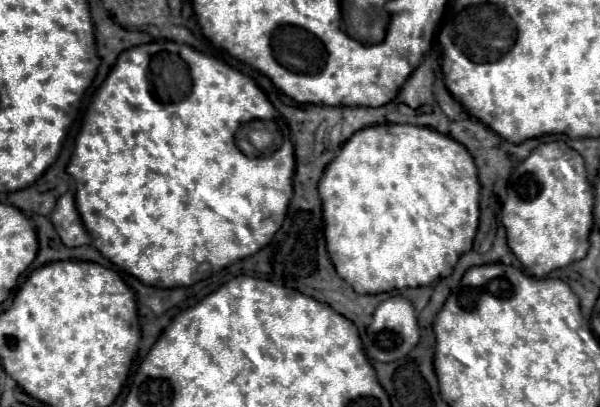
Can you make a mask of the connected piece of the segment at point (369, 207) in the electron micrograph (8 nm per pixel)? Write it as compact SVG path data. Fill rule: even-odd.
M373 125L357 131L341 149L341 153L327 165L325 175L319 181L323 219L325 219L325 241L329 257L337 269L337 275L345 279L357 293L387 293L391 289L405 287L425 287L437 279L449 277L455 263L467 251L471 251L479 225L479 179L473 157L467 149L453 141L447 135L441 135L435 129L417 127L417 125Z

